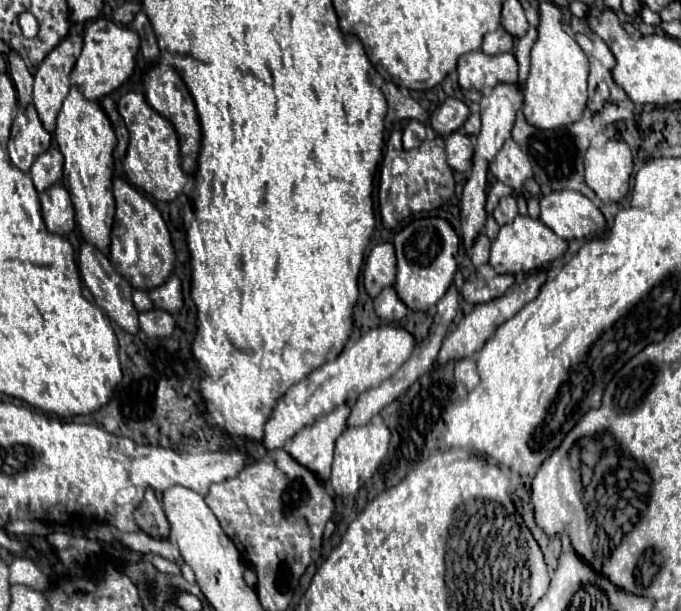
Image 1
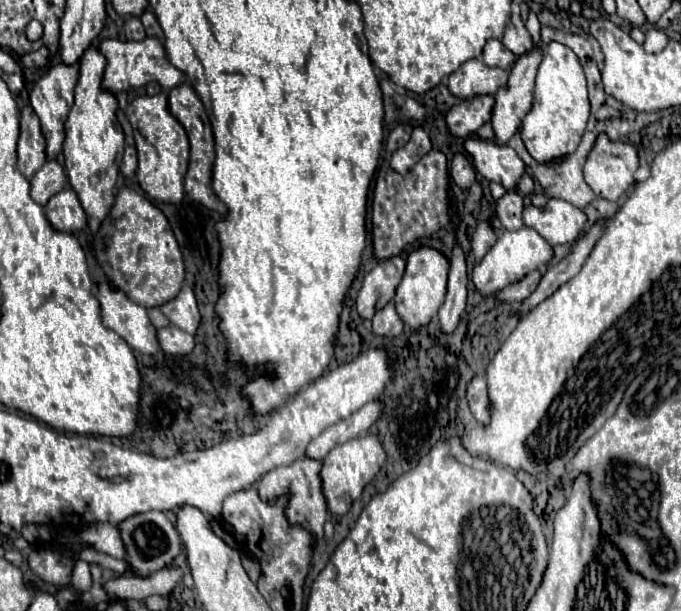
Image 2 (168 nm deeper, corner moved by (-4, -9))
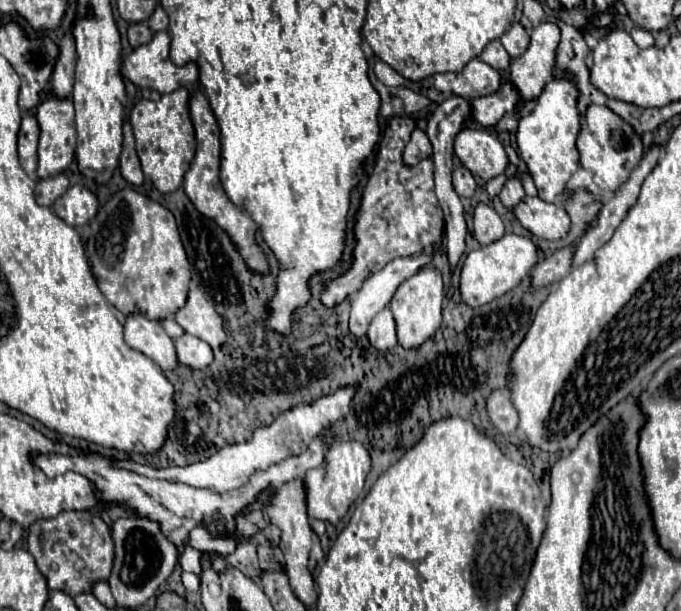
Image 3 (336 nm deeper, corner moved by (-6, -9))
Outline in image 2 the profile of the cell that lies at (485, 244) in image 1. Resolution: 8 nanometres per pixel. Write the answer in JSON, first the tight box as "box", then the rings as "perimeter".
{"box":[472,220,498,260],"perimeter":[[[480,220],[478,228],[476,228],[474,236],[472,236],[472,252],[474,252],[474,256],[480,260],[494,246],[496,238],[498,236],[496,236],[492,224],[488,220]]]}

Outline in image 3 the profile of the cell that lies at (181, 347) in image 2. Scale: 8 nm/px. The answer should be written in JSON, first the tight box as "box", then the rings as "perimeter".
{"box":[174,334,212,368],"perimeter":[[[182,334],[180,338],[174,338],[174,346],[180,364],[192,368],[206,368],[212,362],[212,348],[192,334]]]}

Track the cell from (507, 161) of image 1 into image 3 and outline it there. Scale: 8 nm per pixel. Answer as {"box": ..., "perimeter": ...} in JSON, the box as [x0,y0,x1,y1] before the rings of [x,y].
{"box":[454,128,508,182],"perimeter":[[[466,128],[456,136],[454,152],[462,164],[484,182],[506,172],[508,156],[500,140],[480,128]]]}

